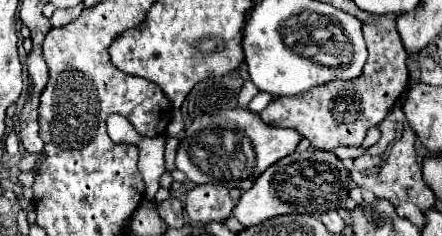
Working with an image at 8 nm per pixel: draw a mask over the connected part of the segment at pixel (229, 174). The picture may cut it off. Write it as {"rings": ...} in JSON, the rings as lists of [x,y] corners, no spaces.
{"rings":[[[229,109],[217,115],[197,117],[181,135],[175,165],[193,183],[217,183],[247,191],[255,179],[279,159],[291,155],[301,141],[297,131],[265,125],[257,113],[249,109]]]}

